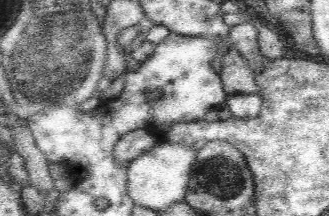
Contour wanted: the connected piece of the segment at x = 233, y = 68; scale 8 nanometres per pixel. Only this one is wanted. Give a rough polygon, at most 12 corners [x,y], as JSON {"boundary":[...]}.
{"boundary":[[237,50],[222,53],[219,75],[227,95],[259,91]]}

